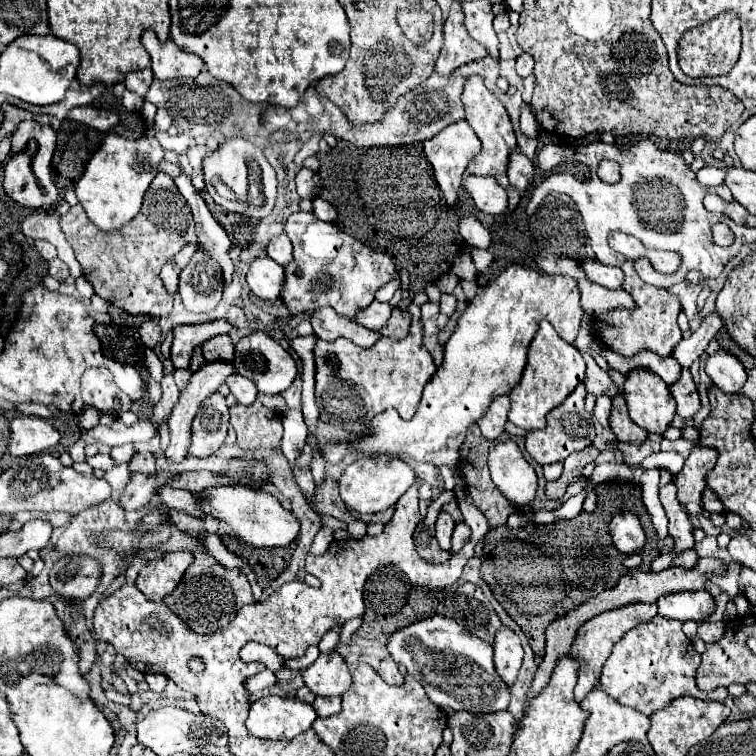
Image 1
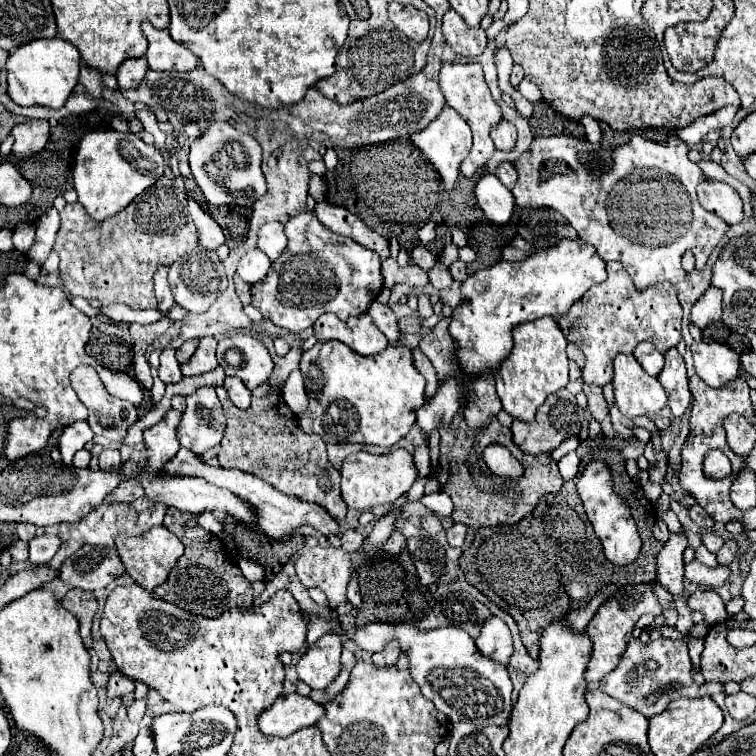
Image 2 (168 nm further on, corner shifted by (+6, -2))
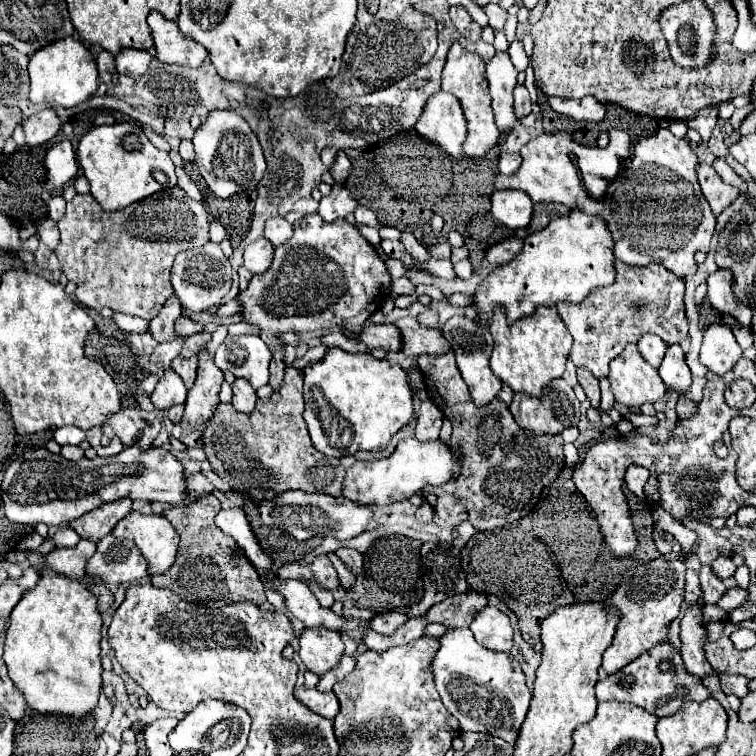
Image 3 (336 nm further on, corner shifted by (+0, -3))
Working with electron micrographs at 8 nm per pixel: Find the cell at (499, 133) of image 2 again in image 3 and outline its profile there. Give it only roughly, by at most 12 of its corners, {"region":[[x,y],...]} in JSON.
{"region":[[508,54],[486,66],[492,108],[500,132],[514,128],[512,90],[516,68]]}

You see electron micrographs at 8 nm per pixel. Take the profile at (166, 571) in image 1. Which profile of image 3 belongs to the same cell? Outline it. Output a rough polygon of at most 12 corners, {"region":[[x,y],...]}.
{"region":[[130,512],[116,538],[136,542],[148,576],[174,564],[180,536],[164,516]]}

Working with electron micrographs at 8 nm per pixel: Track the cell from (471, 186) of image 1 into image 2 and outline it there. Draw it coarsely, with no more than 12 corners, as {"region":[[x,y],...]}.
{"region":[[488,173],[478,181],[476,199],[492,223],[510,221],[516,199]]}

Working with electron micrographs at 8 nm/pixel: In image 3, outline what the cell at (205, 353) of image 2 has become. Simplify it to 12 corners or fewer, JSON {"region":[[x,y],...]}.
{"region":[[198,356],[174,358],[170,364],[184,380],[194,386]]}

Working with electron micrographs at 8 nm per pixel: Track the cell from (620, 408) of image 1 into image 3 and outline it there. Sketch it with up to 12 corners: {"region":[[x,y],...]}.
{"region":[[578,368],[578,382],[592,408],[600,410],[598,378],[588,368]]}

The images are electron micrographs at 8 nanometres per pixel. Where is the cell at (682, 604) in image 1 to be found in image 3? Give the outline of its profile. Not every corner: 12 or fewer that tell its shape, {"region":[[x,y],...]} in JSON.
{"region":[[736,586],[716,606],[732,612],[746,600],[748,592]]}

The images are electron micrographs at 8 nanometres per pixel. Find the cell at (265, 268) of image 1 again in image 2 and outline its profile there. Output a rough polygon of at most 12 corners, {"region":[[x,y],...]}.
{"region":[[260,249],[244,253],[238,275],[250,285],[264,279],[270,259]]}

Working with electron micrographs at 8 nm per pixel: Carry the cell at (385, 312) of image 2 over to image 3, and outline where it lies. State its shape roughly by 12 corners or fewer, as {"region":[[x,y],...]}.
{"region":[[414,318],[394,322],[404,356],[442,354],[450,348],[440,330]]}

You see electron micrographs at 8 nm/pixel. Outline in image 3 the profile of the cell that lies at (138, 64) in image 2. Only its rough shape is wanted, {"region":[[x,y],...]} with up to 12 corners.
{"region":[[126,48],[116,56],[118,74],[140,78],[150,52]]}

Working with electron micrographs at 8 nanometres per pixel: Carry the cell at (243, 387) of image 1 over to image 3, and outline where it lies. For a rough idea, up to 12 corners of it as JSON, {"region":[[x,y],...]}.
{"region":[[236,378],[232,404],[250,414],[256,406],[256,392],[250,382]]}

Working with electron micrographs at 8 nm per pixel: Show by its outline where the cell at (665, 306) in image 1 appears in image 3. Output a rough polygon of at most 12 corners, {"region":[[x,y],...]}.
{"region":[[614,262],[616,280],[558,302],[570,360],[606,378],[630,342],[688,338],[684,280]]}

